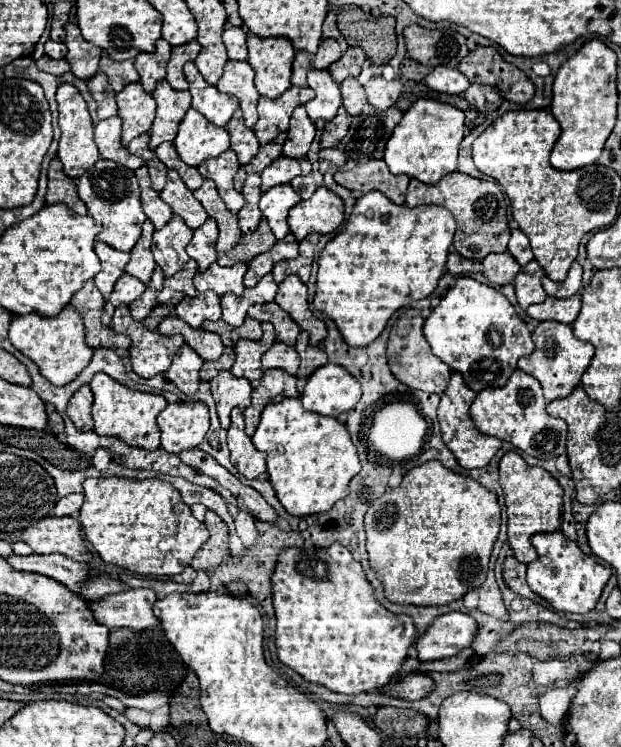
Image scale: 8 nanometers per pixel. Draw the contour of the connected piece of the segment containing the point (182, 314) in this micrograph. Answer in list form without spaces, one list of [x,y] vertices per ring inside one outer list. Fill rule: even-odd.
[[[201,292],[195,298],[183,298],[175,306],[175,314],[193,328],[201,328],[203,320],[221,318],[221,298],[215,292]]]

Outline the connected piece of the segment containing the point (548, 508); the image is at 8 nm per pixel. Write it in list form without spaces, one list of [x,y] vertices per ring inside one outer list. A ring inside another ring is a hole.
[[[517,452],[503,454],[499,462],[499,482],[505,492],[507,506],[507,542],[519,562],[531,564],[537,560],[537,552],[531,546],[531,536],[537,532],[555,532],[561,526],[563,488],[547,470],[529,466]]]

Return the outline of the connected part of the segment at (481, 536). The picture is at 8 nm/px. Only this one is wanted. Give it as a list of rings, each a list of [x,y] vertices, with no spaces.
[[[425,462],[411,468],[401,484],[377,498],[365,514],[369,566],[383,584],[385,598],[393,604],[443,606],[463,598],[469,590],[477,590],[485,582],[493,542],[497,540],[501,514],[497,494],[477,480],[461,476],[445,468],[441,462]]]

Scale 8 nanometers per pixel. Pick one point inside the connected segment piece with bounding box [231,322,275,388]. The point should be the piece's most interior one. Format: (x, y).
(248, 364)

